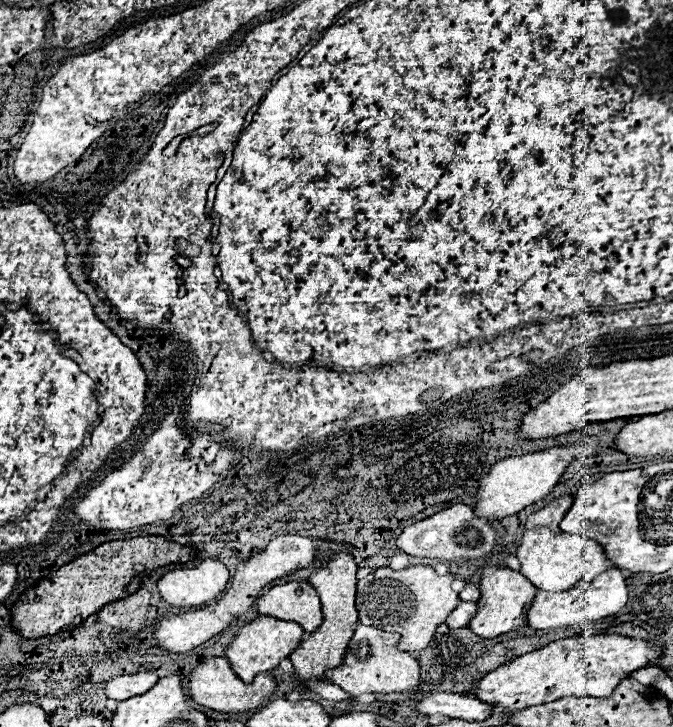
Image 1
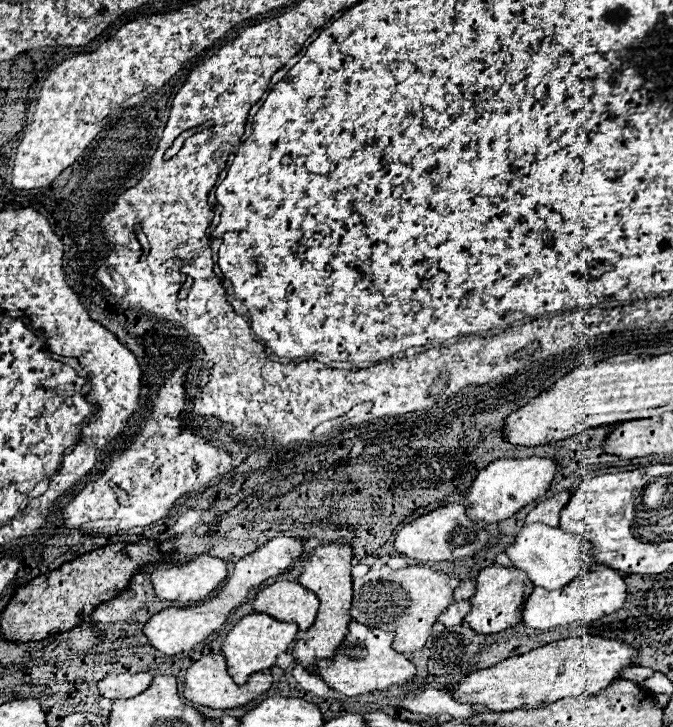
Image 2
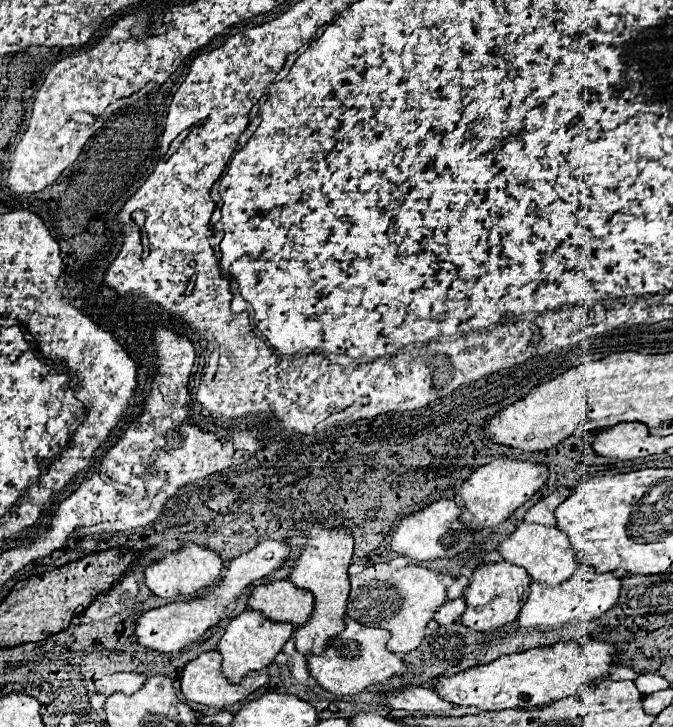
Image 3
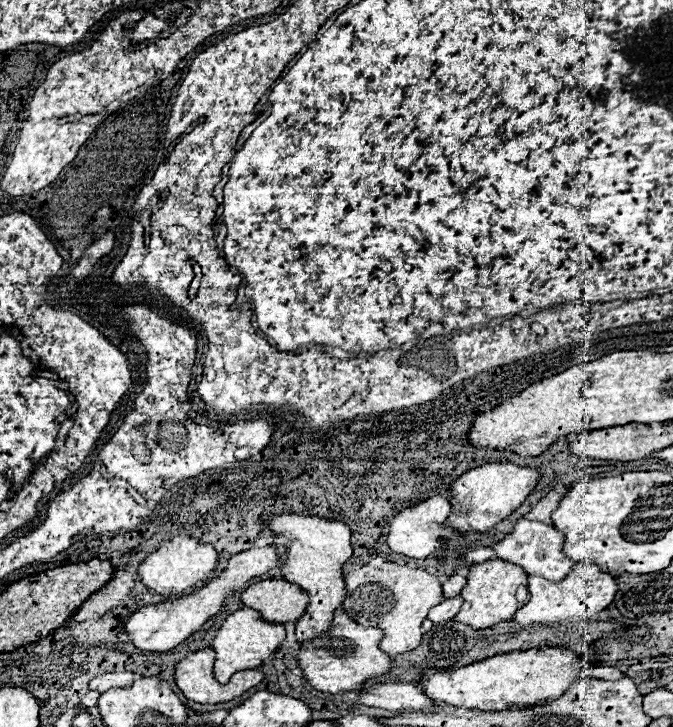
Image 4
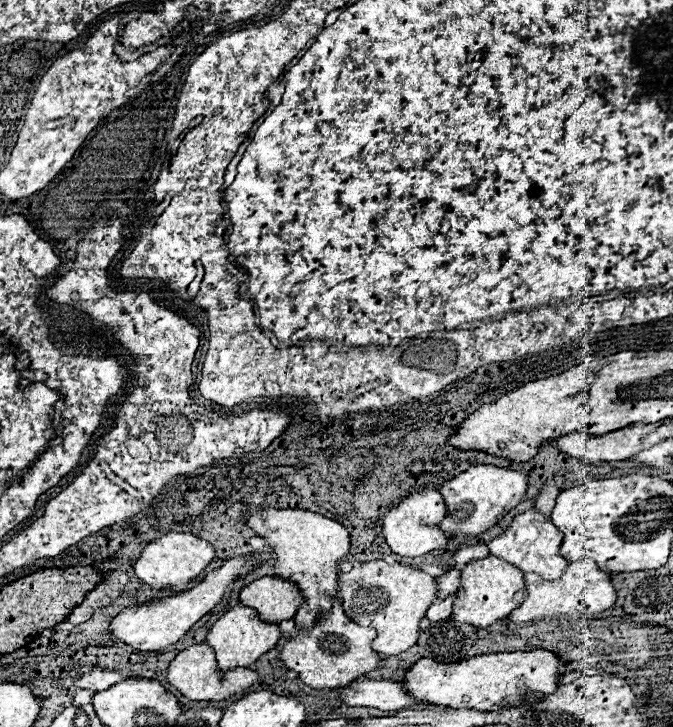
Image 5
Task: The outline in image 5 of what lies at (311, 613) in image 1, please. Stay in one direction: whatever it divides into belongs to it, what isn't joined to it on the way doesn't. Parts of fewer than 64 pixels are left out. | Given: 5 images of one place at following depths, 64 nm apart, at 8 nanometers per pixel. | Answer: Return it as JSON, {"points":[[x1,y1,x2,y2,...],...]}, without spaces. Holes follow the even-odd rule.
{"points":[[264,576,240,590,240,602,258,610,262,620,278,624,294,618,298,606,302,604,302,594,298,586,288,580]]}

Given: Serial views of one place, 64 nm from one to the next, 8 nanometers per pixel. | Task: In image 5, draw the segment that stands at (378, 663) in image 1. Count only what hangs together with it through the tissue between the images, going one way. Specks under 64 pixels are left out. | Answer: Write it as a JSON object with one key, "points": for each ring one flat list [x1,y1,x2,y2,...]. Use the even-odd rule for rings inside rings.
{"points":[[332,598,332,608,322,614,310,630,294,628,288,642,282,646,282,664,288,670,298,672,298,678,316,688,316,690,332,690,340,686,348,686,358,676,372,672,378,668,380,656,372,650,372,640,376,638,374,628,362,628,346,618,340,600]]}

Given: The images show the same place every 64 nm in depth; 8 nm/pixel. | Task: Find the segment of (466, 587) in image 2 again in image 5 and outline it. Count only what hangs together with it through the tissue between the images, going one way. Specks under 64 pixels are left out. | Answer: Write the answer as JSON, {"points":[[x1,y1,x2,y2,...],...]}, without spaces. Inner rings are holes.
{"points":[[450,568,442,576,436,576,436,596,446,598,448,594,454,594,460,586,460,572,456,568]]}

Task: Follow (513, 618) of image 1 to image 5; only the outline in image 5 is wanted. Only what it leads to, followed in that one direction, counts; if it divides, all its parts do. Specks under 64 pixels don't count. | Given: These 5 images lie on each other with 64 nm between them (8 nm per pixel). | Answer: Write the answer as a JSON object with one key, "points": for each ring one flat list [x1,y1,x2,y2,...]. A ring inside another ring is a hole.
{"points":[[488,556,484,560,472,560,460,570,460,588,456,592,456,602,452,610,452,618,456,622,468,622,478,628,486,628,496,620,506,618,518,604,514,602,514,594,524,588,524,572,516,566]]}

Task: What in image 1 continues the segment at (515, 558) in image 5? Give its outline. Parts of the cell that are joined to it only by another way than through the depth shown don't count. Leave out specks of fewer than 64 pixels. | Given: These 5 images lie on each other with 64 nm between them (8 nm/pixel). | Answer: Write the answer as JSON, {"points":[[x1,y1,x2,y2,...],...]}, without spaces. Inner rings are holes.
{"points":[[548,528,524,530,522,542,516,548,516,558,520,560,520,572,530,578,530,582,546,592,560,592,572,588,578,580,592,580,596,574,602,574,608,568,616,568,608,562,604,550,598,542,590,538,560,532,554,534]]}

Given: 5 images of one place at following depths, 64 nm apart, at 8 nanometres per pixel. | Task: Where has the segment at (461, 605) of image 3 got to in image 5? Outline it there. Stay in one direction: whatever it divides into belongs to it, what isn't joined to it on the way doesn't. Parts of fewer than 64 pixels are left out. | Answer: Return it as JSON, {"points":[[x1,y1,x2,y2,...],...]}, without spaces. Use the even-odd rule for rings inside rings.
{"points":[[454,594,446,596,444,600,438,600,434,602,428,610,426,610,426,618,432,620,432,622,438,622,438,620,444,620,444,618,450,618,452,614,452,604,454,604]]}

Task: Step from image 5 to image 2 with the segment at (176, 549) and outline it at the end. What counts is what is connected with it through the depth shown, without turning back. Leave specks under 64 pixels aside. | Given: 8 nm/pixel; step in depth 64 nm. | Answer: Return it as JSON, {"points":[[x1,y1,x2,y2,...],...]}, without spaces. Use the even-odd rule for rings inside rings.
{"points":[[198,554,188,562,180,562,180,564,164,564,158,566,156,570,150,572,150,580,154,586,154,592,158,598,162,600,176,600,184,606,194,606,200,604,204,598,208,598,210,592,214,592,222,580,226,578,226,564,222,558,210,556,210,554]]}

